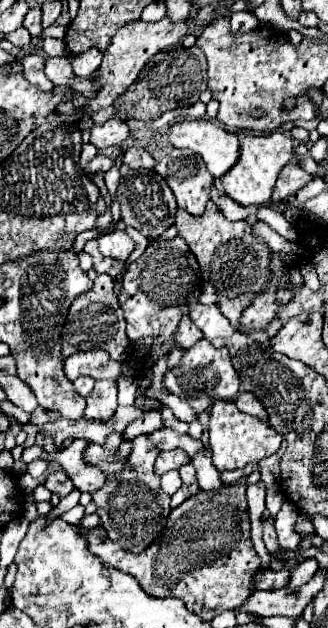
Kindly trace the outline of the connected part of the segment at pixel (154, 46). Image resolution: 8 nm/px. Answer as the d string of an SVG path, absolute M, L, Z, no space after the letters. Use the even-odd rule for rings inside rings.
M162 17L156 23L144 23L144 21L136 21L136 23L128 23L124 25L114 37L112 43L108 45L108 51L104 53L102 65L100 69L90 77L92 81L102 85L102 91L98 93L96 99L90 99L84 111L78 111L80 115L104 109L108 105L112 105L116 101L118 95L122 95L140 75L140 71L144 69L144 65L148 63L148 59L160 51L168 51L172 47L178 47L182 43L182 39L188 33L188 19L184 21L172 21L170 17Z

